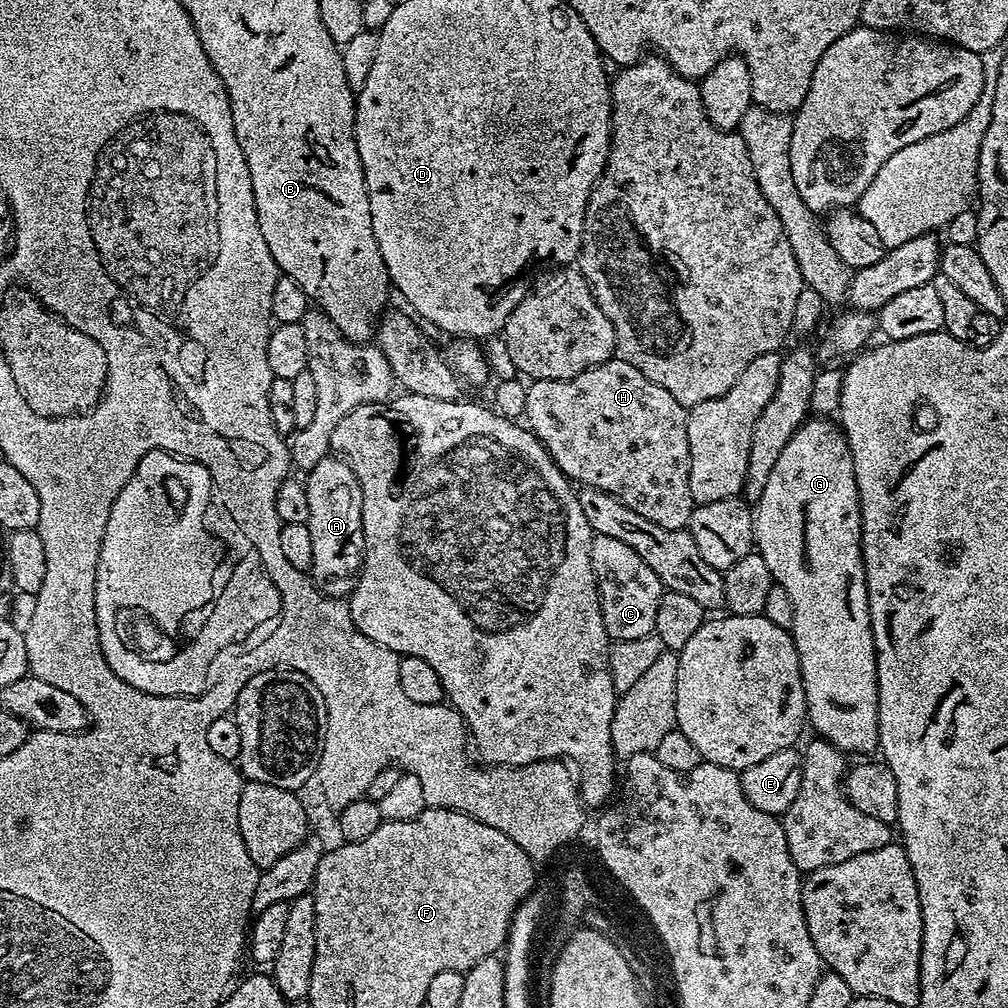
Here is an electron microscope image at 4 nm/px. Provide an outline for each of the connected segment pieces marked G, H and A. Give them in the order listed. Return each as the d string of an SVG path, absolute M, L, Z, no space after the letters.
M809 418L803 426L786 442L778 462L774 462L774 470L770 470L770 478L766 481L766 490L762 490L762 498L755 505L752 518L752 539L755 551L762 558L766 558L773 581L790 594L790 602L794 606L794 622L790 629L792 641L798 650L798 662L802 670L802 686L806 690L806 706L808 707L807 723L813 728L815 735L821 740L829 740L834 747L845 754L851 752L877 751L880 735L878 734L878 674L876 673L876 647L874 634L870 622L868 609L868 587L864 573L864 559L862 558L862 514L860 513L860 499L858 486L854 478L854 458L850 458L850 446L846 442L839 423L828 418Z
M619 358L582 370L574 378L533 380L527 390L523 419L569 481L617 496L634 514L642 514L642 518L650 518L650 522L658 522L666 530L687 529L691 525L694 505L690 494L688 409L667 390L654 386L642 370Z
M329 454L318 462L318 466L314 466L306 473L306 483L304 485L306 490L306 498L310 498L310 518L308 519L307 526L310 530L310 539L312 540L312 547L314 553L314 562L312 563L311 578L319 592L323 592L326 596L333 598L344 598L351 593L355 588L357 579L360 575L360 567L364 565L364 531L362 530L362 490L358 478L354 474L354 470L349 466L348 461L341 458L336 454Z

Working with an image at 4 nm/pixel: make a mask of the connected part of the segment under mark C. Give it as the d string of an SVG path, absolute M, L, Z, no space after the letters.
M593 535L590 546L590 562L596 575L596 589L600 595L602 622L606 626L609 641L646 638L653 635L656 630L660 598L666 591L658 574L654 574L654 570L650 570L650 566L646 566L646 562L642 562L640 555L634 550L630 550L630 546L626 546L626 542L618 542L618 538Z

